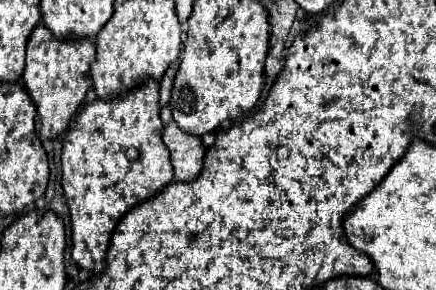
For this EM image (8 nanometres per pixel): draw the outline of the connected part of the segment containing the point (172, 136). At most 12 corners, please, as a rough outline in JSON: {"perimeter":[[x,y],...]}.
{"perimeter":[[169,122],[163,142],[177,182],[191,182],[203,168],[199,136]]}

